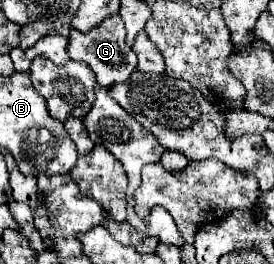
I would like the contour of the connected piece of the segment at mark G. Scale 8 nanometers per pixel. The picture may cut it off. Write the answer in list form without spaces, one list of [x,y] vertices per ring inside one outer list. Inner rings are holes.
[[[110,16],[106,20],[102,20],[94,30],[90,32],[78,32],[72,30],[70,34],[70,44],[68,44],[68,54],[72,60],[78,62],[86,62],[94,74],[96,80],[102,88],[110,88],[118,82],[126,82],[130,78],[130,74],[136,70],[136,54],[134,50],[126,44],[126,30],[124,30],[124,22],[118,16]]]

